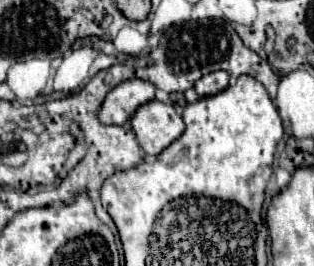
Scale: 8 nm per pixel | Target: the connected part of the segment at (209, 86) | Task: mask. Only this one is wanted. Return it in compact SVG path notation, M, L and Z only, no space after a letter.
M213 71L203 75L197 83L195 83L195 91L199 97L203 95L215 95L219 91L223 91L223 87L229 85L229 75L227 71Z

